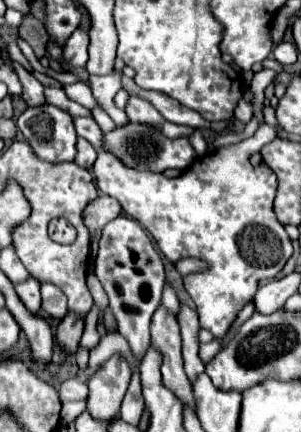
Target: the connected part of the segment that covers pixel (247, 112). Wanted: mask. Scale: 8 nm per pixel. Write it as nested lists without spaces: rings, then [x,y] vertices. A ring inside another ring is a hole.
[[[241,98],[239,104],[237,104],[237,108],[235,108],[235,118],[245,126],[245,124],[253,118],[253,106],[247,104],[247,102]]]

